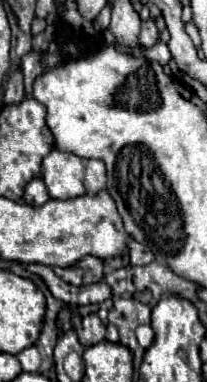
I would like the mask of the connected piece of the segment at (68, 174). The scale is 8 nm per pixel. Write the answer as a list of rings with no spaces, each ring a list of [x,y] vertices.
[[[53,148],[51,154],[45,158],[43,182],[47,184],[51,198],[71,200],[83,196],[85,194],[83,174],[85,174],[83,160],[71,152],[61,152]]]

